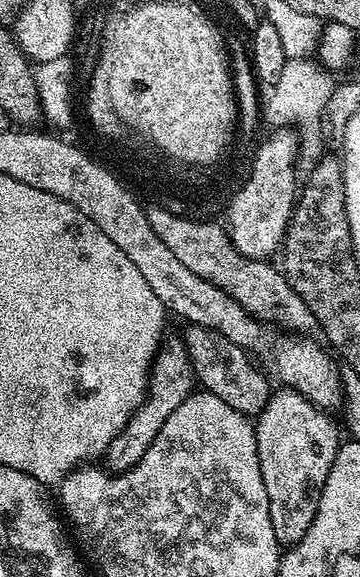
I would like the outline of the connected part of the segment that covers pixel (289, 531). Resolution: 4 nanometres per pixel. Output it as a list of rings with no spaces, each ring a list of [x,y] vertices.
[[[281,387],[271,393],[268,404],[255,419],[254,435],[261,476],[268,493],[272,532],[279,545],[297,543],[315,519],[319,497],[340,445],[338,430],[330,417],[298,390]]]

